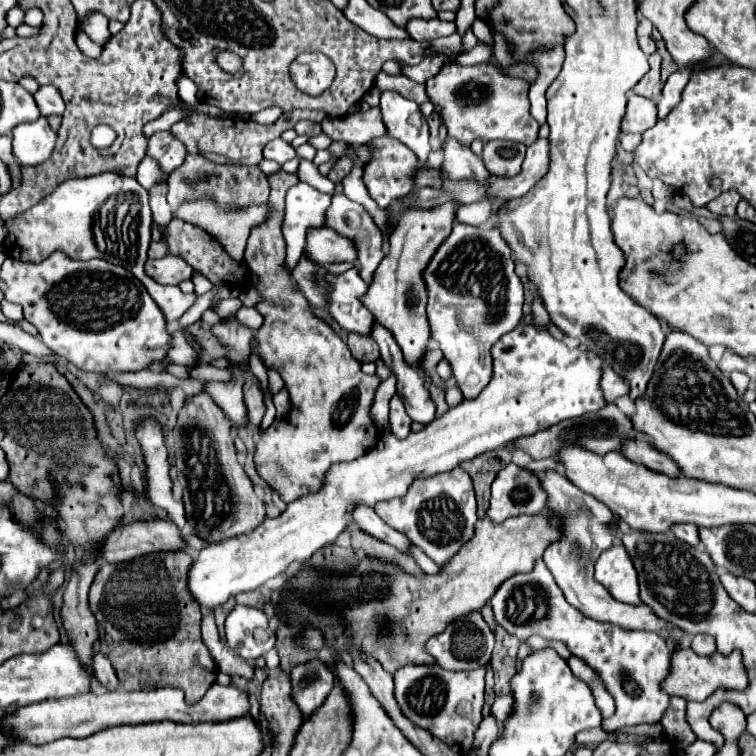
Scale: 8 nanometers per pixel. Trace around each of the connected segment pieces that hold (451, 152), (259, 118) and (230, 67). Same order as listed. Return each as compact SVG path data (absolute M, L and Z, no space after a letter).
M446 138L446 142L442 144L442 152L446 158L442 168L450 180L490 180L492 174L486 170L482 160L476 154L472 154L470 148L460 146L460 142Z
M272 106L272 108L264 108L262 112L256 112L252 116L252 120L258 122L258 124L274 124L280 118L280 114L282 114L282 110L276 108L276 106Z
M222 50L222 52L218 52L218 64L220 64L220 68L222 68L224 72L234 74L234 72L238 72L238 70L242 68L244 60L242 60L238 54L234 54L234 52Z

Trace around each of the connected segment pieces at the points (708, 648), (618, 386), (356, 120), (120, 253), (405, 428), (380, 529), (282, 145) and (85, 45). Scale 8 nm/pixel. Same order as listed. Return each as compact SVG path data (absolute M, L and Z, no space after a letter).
M699 634L693 638L691 648L699 655L709 656L716 651L716 643L712 636Z
M602 366L600 388L604 392L606 402L614 402L616 398L628 394L628 384L624 384L624 380L620 380L620 376L616 376L616 372L612 372L610 366Z
M370 108L366 112L356 112L342 118L326 118L322 122L322 130L332 140L344 140L352 146L362 146L368 140L386 134L378 108Z
M100 172L88 178L74 178L74 180L66 180L64 184L60 184L60 188L56 188L56 192L48 194L40 204L36 204L34 208L30 208L28 212L22 212L20 216L16 216L16 220L8 220L8 240L4 242L4 248L18 248L18 254L12 256L20 256L20 260L32 260L32 262L40 262L44 260L44 256L50 256L56 248L60 248L62 252L68 252L68 256L76 258L76 260L92 260L92 258L104 258L104 260L112 260L112 264L120 264L124 268L128 268L148 290L148 294L152 296L152 300L160 306L160 310L164 312L166 318L166 327L169 333L173 333L179 326L180 316L196 302L196 294L184 294L178 286L176 288L168 288L162 286L158 282L154 282L146 272L144 272L144 262L146 262L146 252L148 252L148 244L150 244L150 224L152 224L152 212L150 212L150 204L148 204L148 190L144 190L136 178L118 174L118 172Z
M396 394L390 404L390 430L398 440L404 440L404 436L410 434L410 424L412 424L412 420L408 418L408 414L404 410L404 402Z
M356 504L352 508L352 518L360 524L360 528L364 528L364 532L372 534L372 536L378 536L380 540L400 548L400 552L408 554L410 548L412 548L412 542L408 540L408 536L404 536L402 532L390 528L376 512L374 508L368 508L366 504Z
M276 138L276 140L272 140L272 142L266 144L266 148L264 148L264 158L276 160L278 164L284 164L284 162L288 162L288 160L292 160L292 158L298 158L298 154L296 154L296 150L292 148L292 144L284 142L282 138Z
M80 32L80 34L76 34L76 44L78 44L78 48L88 56L88 58L98 58L100 56L100 46L96 44L96 42L92 42L88 36L86 36L86 32Z

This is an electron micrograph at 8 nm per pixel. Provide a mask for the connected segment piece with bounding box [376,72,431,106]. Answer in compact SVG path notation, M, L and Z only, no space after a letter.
M380 72L376 76L376 84L378 84L380 90L396 90L396 92L400 92L404 98L413 100L419 106L426 101L431 102L426 96L424 84L418 84L418 82L414 82L414 80L406 78L406 76L388 76L388 74Z

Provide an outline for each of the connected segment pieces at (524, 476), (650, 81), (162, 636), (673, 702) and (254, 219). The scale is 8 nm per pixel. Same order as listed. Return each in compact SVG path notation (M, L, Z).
M510 462L504 466L492 482L492 498L488 516L494 522L502 522L518 514L538 514L544 510L548 494L542 488L540 478Z
M654 52L650 58L650 70L648 74L634 86L634 92L646 98L658 98L662 94L662 82L660 82L660 54Z
M186 550L154 552L130 562L102 564L90 586L90 610L98 620L100 652L106 654L116 670L116 676L126 690L148 688L180 688L184 690L186 704L196 704L206 690L216 682L216 662L200 636L200 606L190 600L186 588L186 572L192 564L192 556Z
M670 698L668 712L664 714L662 726L674 746L690 746L696 742L696 734L692 732L690 724L686 722L686 700L680 698Z
M202 196L202 198L196 198L196 200L182 202L178 206L176 214L178 214L180 220L192 222L192 224L204 228L206 232L210 232L214 236L214 240L226 248L228 254L232 254L234 258L240 260L244 256L244 248L246 248L246 240L250 236L250 230L268 220L270 208L268 208L268 202L254 204L254 206L248 206L248 208L222 208L222 204L216 204L216 200L212 196Z

